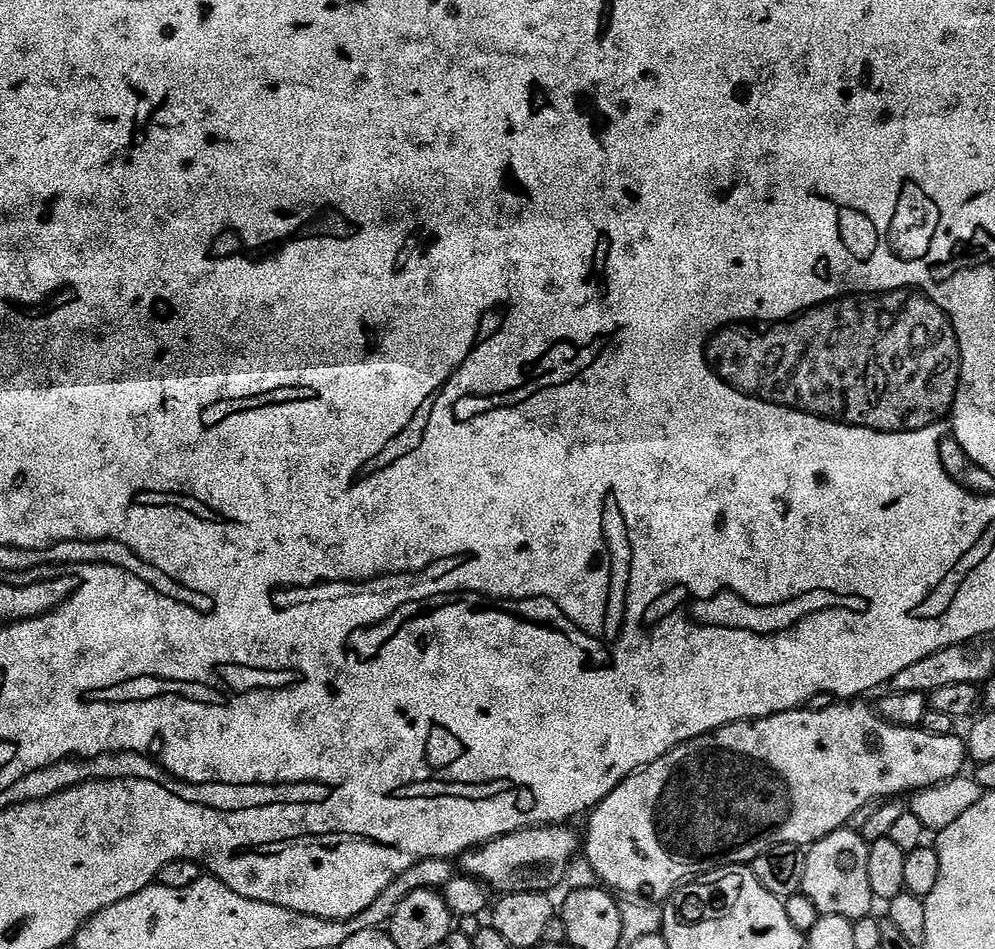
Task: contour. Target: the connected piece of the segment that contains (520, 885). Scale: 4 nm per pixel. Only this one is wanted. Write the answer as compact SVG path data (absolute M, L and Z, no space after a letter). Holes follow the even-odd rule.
M541 826L524 828L509 836L499 836L478 848L472 848L459 857L458 864L463 875L488 885L496 894L509 892L551 893L551 888L564 884L566 870L577 859L581 837L576 837L568 826ZM464 867L464 868L463 868Z

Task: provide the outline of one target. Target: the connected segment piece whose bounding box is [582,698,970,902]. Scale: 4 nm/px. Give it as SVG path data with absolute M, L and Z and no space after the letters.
M860 698L853 699L851 702L832 702L829 708L816 708L811 712L811 707L804 706L799 710L793 710L791 712L779 712L773 716L763 716L760 720L739 720L737 724L728 724L724 728L719 728L713 732L707 732L704 736L694 738L690 742L678 745L673 752L666 754L662 758L658 758L654 763L648 765L646 768L640 769L638 772L632 773L628 779L623 780L621 784L605 798L604 801L599 804L598 807L587 817L588 820L588 840L583 841L582 852L586 857L588 864L596 871L597 881L603 887L611 890L613 893L621 894L625 892L625 897L628 898L647 898L652 902L664 902L667 901L668 897L680 887L681 884L691 881L693 878L703 877L705 874L715 873L717 870L727 869L729 866L748 866L751 865L753 860L758 858L758 854L762 854L766 849L773 848L779 844L795 844L797 846L811 846L817 844L822 838L826 838L830 834L834 834L839 828L845 827L850 818L854 818L854 814L858 814L858 810L862 810L862 806L867 804L876 804L877 802L883 801L885 798L900 798L900 795L911 794L920 791L922 788L933 788L935 784L941 784L947 780L952 780L956 776L961 775L965 771L964 763L969 763L970 757L968 755L968 746L963 739L960 740L956 734L948 736L939 736L938 734L930 734L923 731L921 727L918 728L896 728L892 724L888 724L882 719L877 712L875 707L872 708L868 704L863 704L865 701Z

